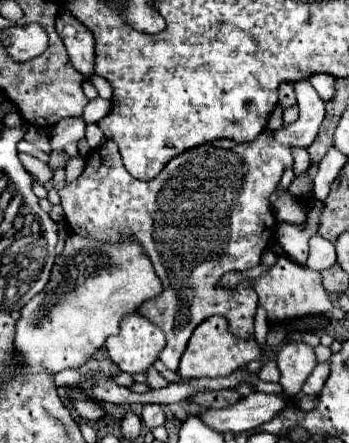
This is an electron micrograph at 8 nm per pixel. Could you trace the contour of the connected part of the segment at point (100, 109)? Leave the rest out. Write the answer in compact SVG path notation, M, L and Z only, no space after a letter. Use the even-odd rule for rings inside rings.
M98 97L98 99L93 99L86 105L82 118L87 124L97 123L108 115L108 111L110 111L110 101Z

